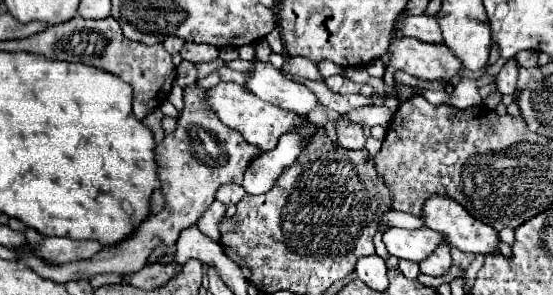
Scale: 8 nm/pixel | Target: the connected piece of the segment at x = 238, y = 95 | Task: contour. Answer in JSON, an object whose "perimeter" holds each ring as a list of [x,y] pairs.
{"perimeter":[[[218,83],[216,87],[208,89],[208,103],[220,115],[220,121],[226,127],[236,129],[246,141],[254,143],[262,151],[274,149],[278,145],[278,139],[284,133],[294,131],[296,127],[300,127],[304,123],[304,115],[298,115],[294,111],[286,111],[286,109],[282,109],[278,105],[268,103],[268,101],[262,101],[262,99],[258,99],[254,93],[246,91],[238,83]]]}

